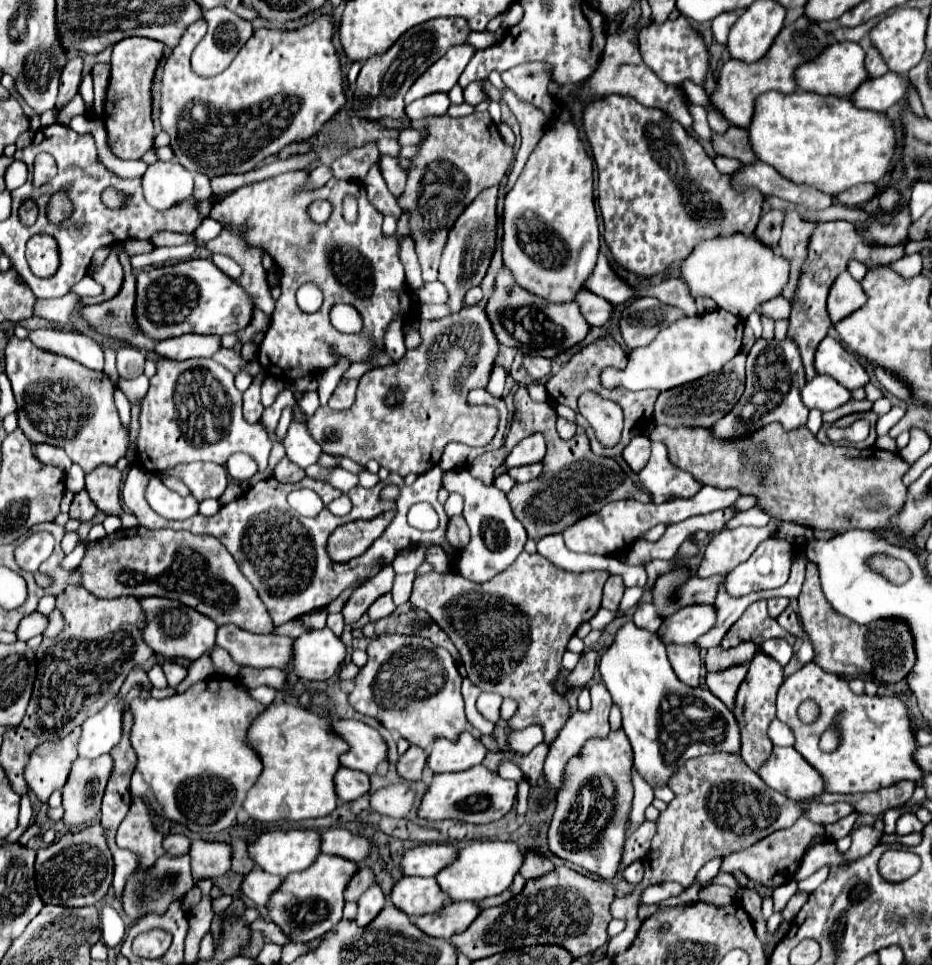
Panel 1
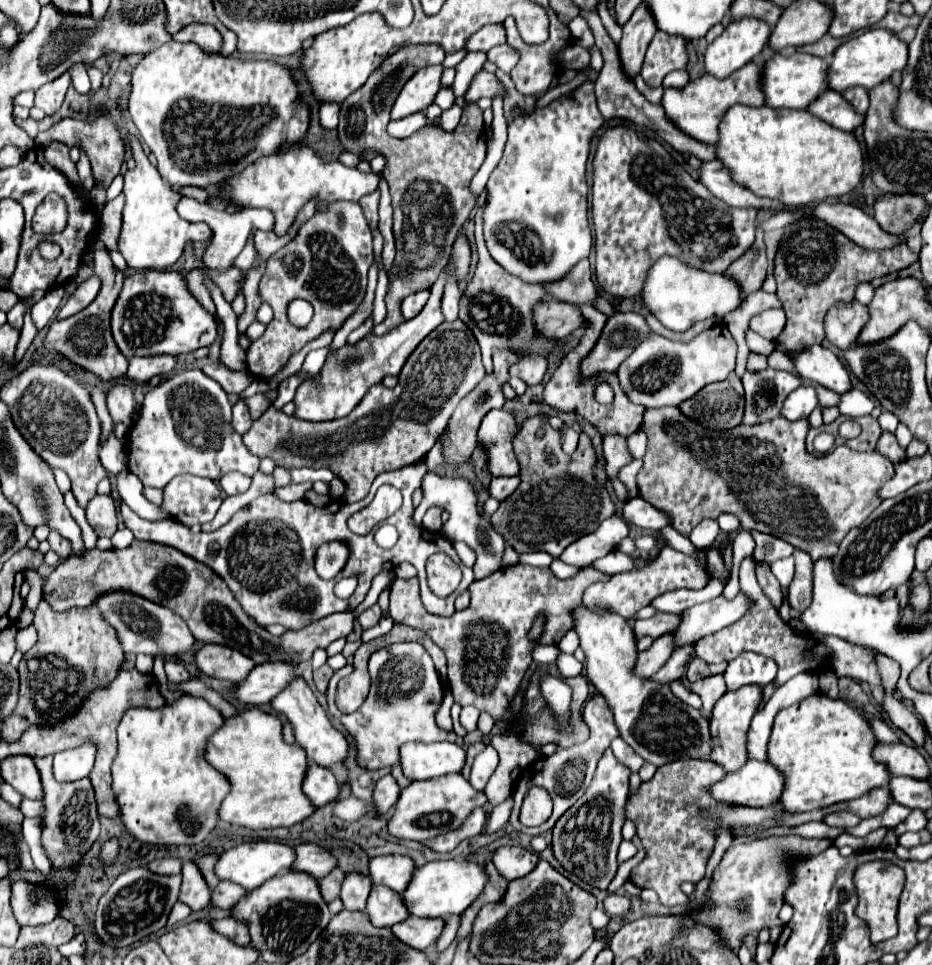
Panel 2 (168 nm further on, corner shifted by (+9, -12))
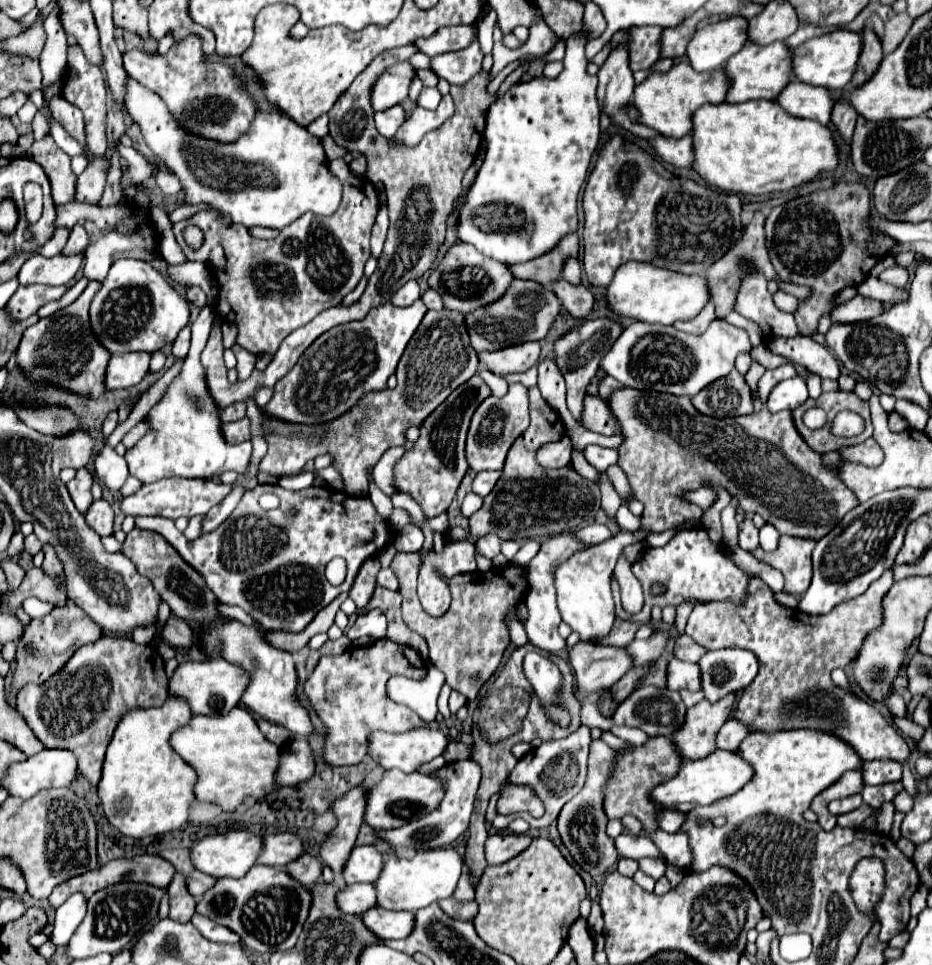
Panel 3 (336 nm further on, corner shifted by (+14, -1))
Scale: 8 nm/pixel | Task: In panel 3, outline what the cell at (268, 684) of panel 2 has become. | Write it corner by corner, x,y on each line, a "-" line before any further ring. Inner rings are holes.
205,659
205,661
183,661
177,665
175,673
171,675
167,683
167,693
169,697
185,699
191,713
195,715
225,715
233,707
239,705
241,691
245,691
245,673
237,669
237,665
229,665
223,659

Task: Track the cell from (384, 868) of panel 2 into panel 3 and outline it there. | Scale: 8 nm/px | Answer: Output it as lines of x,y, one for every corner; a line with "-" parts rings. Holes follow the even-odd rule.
375,845
355,847
355,849
351,849
349,859
343,867
343,881
347,885
373,883
379,877
381,865
383,865
383,857
375,849

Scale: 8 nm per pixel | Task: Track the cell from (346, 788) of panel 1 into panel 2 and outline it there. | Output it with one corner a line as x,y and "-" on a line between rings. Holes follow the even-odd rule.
310,764
302,790
318,808
332,804
340,796
340,784
336,776
328,768
318,768
316,764

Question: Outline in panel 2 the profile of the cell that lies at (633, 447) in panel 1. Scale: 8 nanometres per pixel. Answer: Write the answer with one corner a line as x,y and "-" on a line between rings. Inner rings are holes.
604,436
602,446
604,446
604,458
606,458
606,474
608,474
608,478
616,478
618,472
634,460
632,454
628,452
626,438

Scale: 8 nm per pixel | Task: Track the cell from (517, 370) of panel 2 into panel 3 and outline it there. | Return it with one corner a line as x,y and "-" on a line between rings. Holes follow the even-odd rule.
521,343
499,351
483,351
477,355
479,355
479,363
483,363
491,373
499,377
507,377
509,373
523,373
537,365
539,343

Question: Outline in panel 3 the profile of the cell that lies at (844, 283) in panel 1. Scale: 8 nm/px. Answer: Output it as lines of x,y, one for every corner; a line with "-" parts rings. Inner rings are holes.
855,295
851,301
843,303
841,307
837,307
833,311
833,323
837,323
837,321
845,321
845,323
867,321
867,319
873,319
873,317
877,317
881,313
885,313
883,303
867,299
863,295

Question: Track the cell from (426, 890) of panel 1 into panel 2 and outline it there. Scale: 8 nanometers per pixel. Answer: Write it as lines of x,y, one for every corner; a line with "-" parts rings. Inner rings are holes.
386,886
372,888
372,892
368,896
366,912
368,912
372,924
378,928
392,928
394,924
398,924
410,916
410,912
404,904
404,898

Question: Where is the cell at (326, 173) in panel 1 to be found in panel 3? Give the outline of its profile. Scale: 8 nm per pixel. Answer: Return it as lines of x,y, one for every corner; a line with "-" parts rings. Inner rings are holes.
157,171
157,173
155,173
155,181
157,181
157,187
159,187
165,195
177,195
179,189
181,189
177,177
173,177
173,175
167,173
167,171

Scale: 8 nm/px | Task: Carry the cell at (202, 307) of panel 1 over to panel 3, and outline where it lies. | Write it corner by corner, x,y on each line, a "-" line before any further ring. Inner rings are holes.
125,257
113,261
109,275
91,301
89,321
93,335
109,353
153,353
171,345
177,333
189,325
189,305
149,263

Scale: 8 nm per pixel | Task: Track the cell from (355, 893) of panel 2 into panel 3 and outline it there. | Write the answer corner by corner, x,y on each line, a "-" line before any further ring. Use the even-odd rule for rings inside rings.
349,789
331,803
331,811
337,817
337,827
319,845
319,859
329,865
335,875
341,875
341,865
345,865
345,857
349,849
353,849
359,825
363,823
365,789

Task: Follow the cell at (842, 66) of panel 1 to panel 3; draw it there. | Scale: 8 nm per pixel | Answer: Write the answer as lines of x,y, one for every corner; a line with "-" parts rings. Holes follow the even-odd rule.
773,43
773,45
745,45
739,53
735,53
725,65
723,71
729,79
729,89
725,103
741,103
751,99
773,99
781,89
793,79
789,77
789,53
791,49
785,43

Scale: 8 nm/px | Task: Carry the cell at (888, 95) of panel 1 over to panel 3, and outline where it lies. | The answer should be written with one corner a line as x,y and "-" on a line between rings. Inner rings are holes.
791,81
785,89
775,97
777,105
793,117
811,119
821,125
829,123
835,97
827,89
817,89
813,85
801,85
799,81

